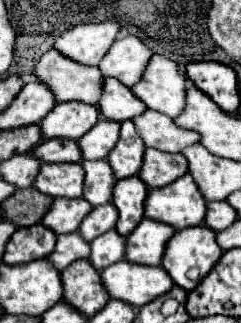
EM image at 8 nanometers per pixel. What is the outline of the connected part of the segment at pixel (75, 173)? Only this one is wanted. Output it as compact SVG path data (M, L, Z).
M43 164L33 188L51 198L81 198L83 168L81 164Z

